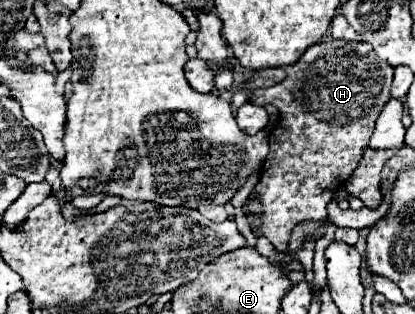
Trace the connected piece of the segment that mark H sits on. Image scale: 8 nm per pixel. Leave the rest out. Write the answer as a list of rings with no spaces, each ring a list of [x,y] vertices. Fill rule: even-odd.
[[[325,39],[311,45],[301,59],[295,65],[285,67],[285,71],[287,79],[283,79],[279,85],[251,93],[251,101],[255,105],[275,105],[281,119],[269,137],[269,155],[261,169],[261,177],[249,195],[249,201],[261,201],[261,219],[253,219],[253,215],[247,213],[251,231],[267,237],[281,251],[289,251],[289,239],[295,225],[301,221],[325,221],[327,203],[339,189],[343,189],[345,181],[357,169],[363,151],[369,147],[375,121],[385,103],[391,99],[393,81],[393,67],[379,59],[369,43],[345,39]]]

